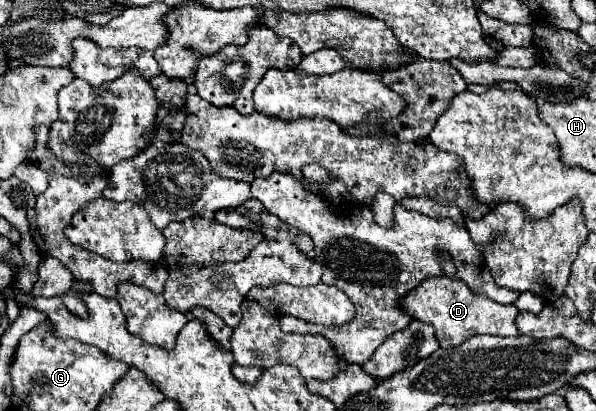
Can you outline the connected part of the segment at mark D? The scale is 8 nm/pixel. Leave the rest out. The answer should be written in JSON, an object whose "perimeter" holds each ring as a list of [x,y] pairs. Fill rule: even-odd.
{"perimeter":[[[430,276],[430,280],[422,280],[406,300],[402,300],[402,308],[414,316],[414,320],[422,320],[434,326],[434,334],[438,336],[440,348],[460,346],[464,340],[476,334],[492,334],[492,336],[518,336],[518,328],[514,318],[518,314],[514,304],[498,304],[488,296],[480,296],[470,292],[462,280],[450,280],[440,276]]]}

